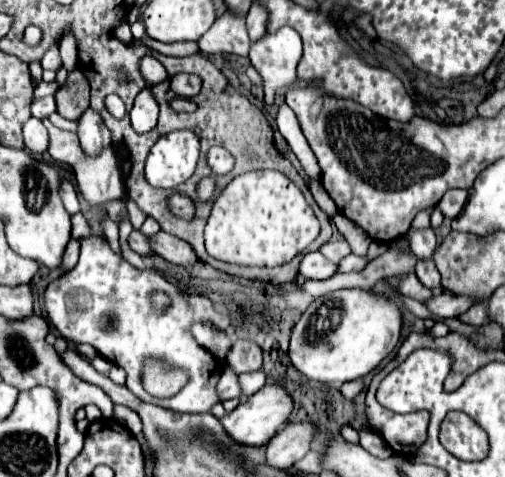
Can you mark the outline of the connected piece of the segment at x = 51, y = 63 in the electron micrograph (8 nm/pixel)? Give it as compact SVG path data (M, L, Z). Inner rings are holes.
M52 45L52 47L44 53L44 57L42 57L42 67L44 67L44 69L54 69L54 71L58 71L60 65L62 65L62 59L60 59L58 45Z

